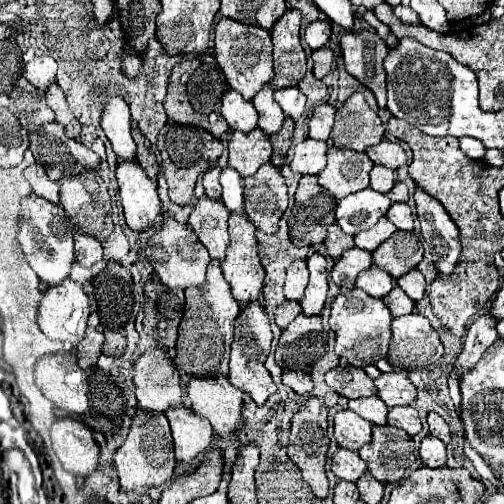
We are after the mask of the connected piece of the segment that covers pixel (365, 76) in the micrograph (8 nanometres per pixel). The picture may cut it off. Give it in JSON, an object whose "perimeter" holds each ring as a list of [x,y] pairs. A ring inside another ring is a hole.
{"perimeter":[[[361,30],[345,34],[341,38],[341,50],[345,70],[351,76],[355,76],[361,84],[365,84],[369,90],[373,90],[379,108],[385,108],[387,76],[383,60],[389,52],[387,44],[373,30]]]}

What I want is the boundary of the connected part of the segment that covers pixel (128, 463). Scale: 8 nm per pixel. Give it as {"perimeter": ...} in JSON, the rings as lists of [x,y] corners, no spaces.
{"perimeter":[[[137,408],[137,414],[133,416],[133,424],[129,430],[127,440],[113,456],[121,488],[123,492],[149,492],[151,488],[165,488],[173,480],[173,438],[171,428],[165,416],[155,416],[153,412],[143,412]]]}

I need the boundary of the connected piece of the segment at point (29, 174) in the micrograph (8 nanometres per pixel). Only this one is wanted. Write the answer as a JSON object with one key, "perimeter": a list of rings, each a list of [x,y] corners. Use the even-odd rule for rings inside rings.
{"perimeter":[[[31,164],[29,168],[25,168],[23,176],[29,180],[29,184],[37,196],[49,200],[51,204],[59,204],[59,184],[49,180],[45,170],[39,164]]]}

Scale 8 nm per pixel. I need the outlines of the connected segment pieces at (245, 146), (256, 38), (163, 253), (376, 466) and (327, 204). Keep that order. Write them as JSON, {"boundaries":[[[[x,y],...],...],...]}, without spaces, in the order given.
{"boundaries":[[[[259,128],[249,134],[233,132],[229,140],[229,166],[243,178],[255,176],[255,172],[271,160],[271,142]]],[[[221,18],[215,24],[215,58],[225,72],[225,78],[233,90],[237,90],[245,100],[253,100],[253,96],[265,84],[271,84],[273,72],[273,42],[267,30],[239,24],[235,20]]],[[[167,218],[163,226],[157,230],[157,234],[147,242],[145,256],[149,258],[149,264],[153,266],[155,274],[167,288],[189,288],[189,286],[203,286],[207,278],[207,266],[211,264],[211,256],[207,248],[197,240],[195,232],[191,232],[189,226],[179,224],[173,218]]],[[[389,424],[373,426],[373,440],[359,450],[359,456],[381,484],[399,484],[423,466],[413,438]]],[[[303,176],[295,192],[291,218],[283,218],[281,226],[287,224],[289,236],[311,236],[313,246],[325,240],[327,226],[335,222],[335,210],[335,196],[319,186],[317,176]]]]}

